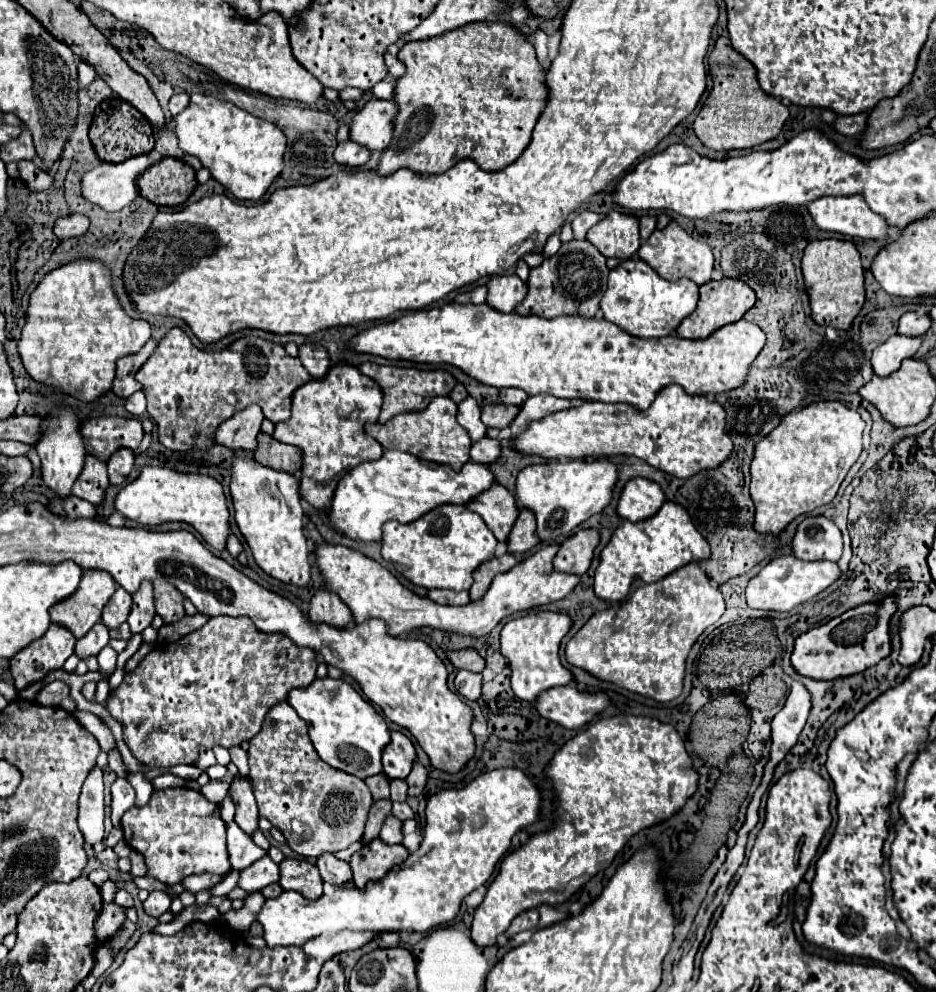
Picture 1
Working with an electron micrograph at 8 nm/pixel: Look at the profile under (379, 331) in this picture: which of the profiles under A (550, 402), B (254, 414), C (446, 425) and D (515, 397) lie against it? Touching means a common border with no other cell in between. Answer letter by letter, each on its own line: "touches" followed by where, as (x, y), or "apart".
A: touches (550, 394)
B: apart
C: apart
D: touches (516, 388)

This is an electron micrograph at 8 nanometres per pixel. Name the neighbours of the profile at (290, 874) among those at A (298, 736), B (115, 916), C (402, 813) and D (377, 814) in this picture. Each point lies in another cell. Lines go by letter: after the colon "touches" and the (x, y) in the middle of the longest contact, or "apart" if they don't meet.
A: touches (308, 859)
B: apart
C: apart
D: apart

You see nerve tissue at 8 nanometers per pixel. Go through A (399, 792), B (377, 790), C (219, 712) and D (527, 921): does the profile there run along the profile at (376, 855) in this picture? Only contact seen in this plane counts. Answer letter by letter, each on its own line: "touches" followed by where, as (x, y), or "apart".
A: apart
B: apart
C: apart
D: apart

